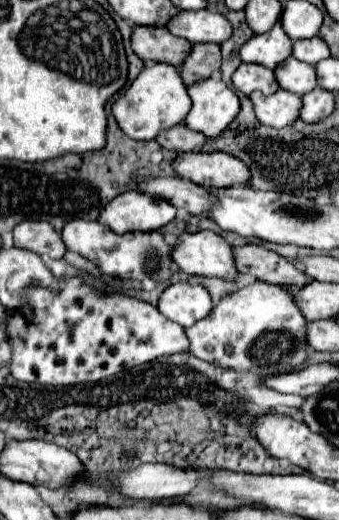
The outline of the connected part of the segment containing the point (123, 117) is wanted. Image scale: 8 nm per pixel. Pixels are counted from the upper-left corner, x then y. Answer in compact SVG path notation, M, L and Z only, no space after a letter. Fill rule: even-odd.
M152 62L144 64L136 80L126 90L122 90L118 100L112 104L112 114L120 130L132 140L154 140L160 130L184 122L184 116L188 114L190 106L192 106L190 96L176 66L164 62Z

